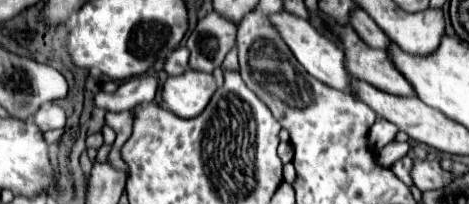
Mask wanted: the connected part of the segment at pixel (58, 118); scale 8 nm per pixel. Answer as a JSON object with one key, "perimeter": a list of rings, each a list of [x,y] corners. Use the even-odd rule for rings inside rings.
{"perimeter":[[[44,103],[38,113],[34,115],[34,123],[42,129],[42,131],[50,131],[50,129],[62,129],[66,123],[66,115],[62,111],[62,107],[58,107],[56,103]]]}

